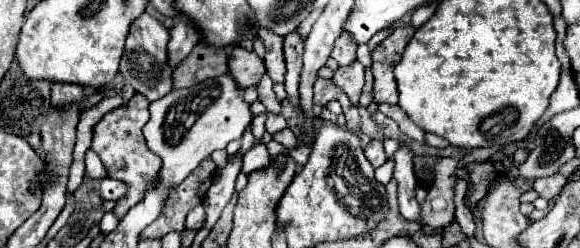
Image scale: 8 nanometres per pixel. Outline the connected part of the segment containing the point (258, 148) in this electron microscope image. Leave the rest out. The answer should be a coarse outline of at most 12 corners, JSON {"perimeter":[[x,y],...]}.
{"perimeter":[[263,143],[243,155],[243,173],[265,169],[271,163]]}

